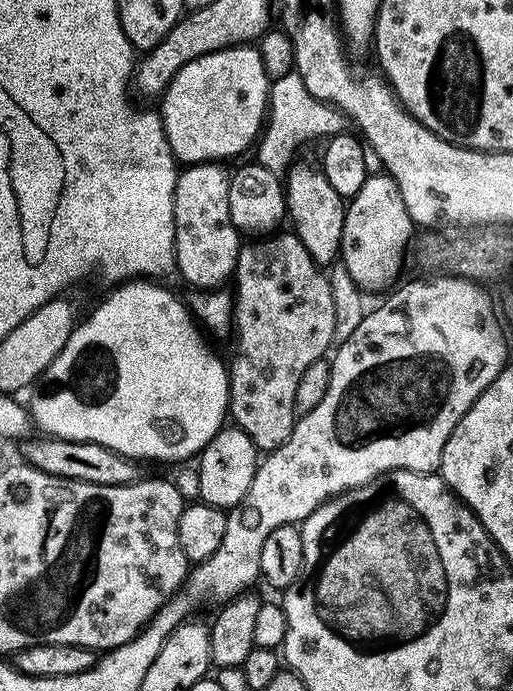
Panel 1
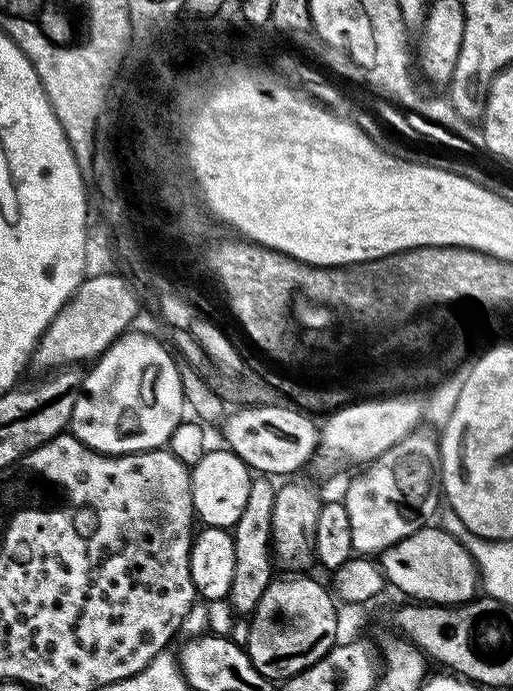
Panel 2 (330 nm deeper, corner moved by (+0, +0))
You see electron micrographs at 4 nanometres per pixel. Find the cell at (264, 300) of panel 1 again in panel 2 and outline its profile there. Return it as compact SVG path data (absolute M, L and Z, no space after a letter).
M268 478L253 479L250 486L250 498L246 498L246 507L242 510L242 518L238 518L236 527L231 529L234 542L234 582L230 582L227 603L232 603L236 614L250 614L258 606L262 594L266 594L266 586L274 579L274 561L270 551L272 547L272 515L274 514L274 498L277 485Z

